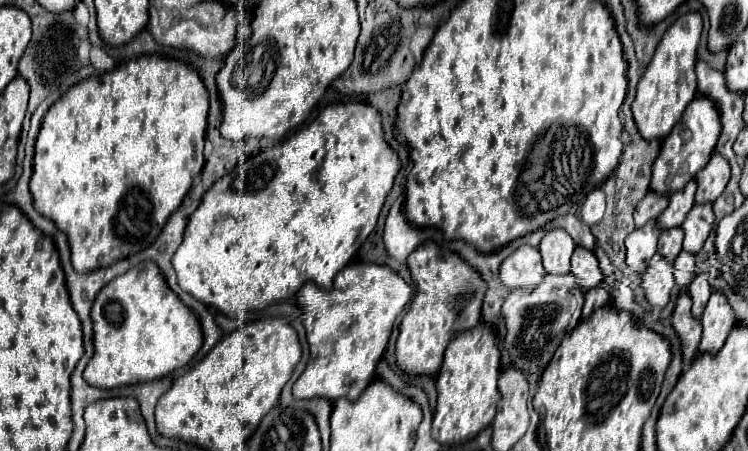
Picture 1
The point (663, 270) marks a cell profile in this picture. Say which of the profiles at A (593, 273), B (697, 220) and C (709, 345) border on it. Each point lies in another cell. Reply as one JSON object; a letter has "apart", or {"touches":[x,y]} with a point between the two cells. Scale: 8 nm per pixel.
{"A":"apart","B":"apart","C":"apart"}

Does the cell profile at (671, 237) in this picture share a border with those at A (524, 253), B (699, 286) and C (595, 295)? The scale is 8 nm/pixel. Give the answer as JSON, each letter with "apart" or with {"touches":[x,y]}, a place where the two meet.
{"A":"apart","B":"apart","C":"apart"}

